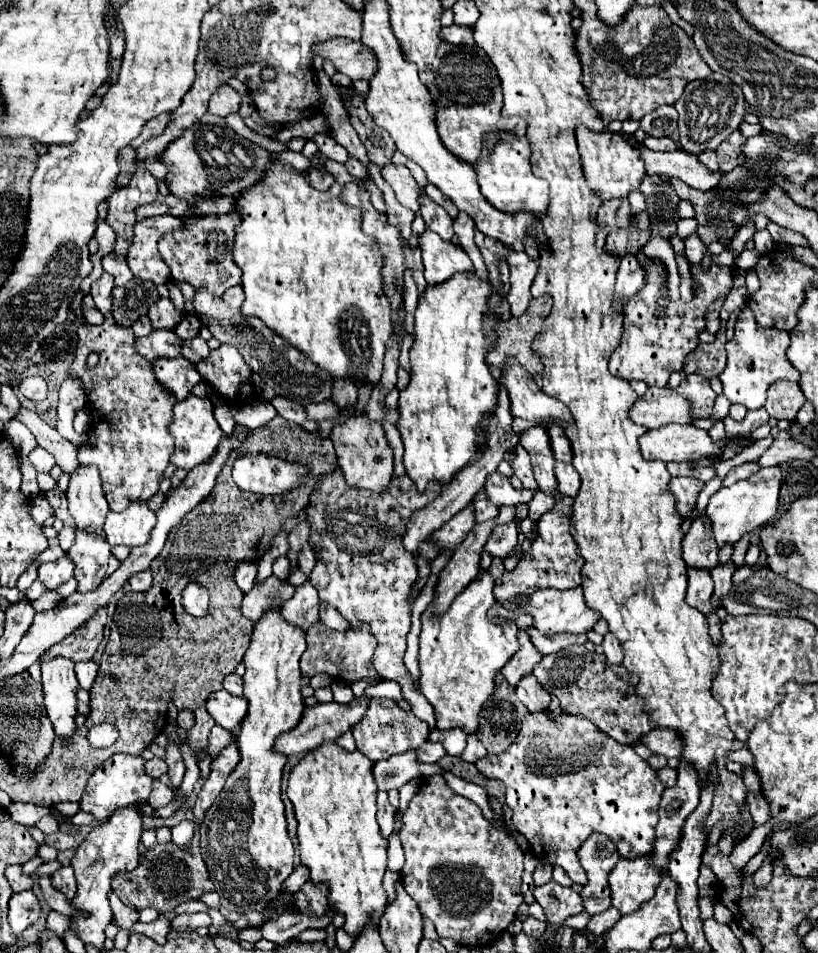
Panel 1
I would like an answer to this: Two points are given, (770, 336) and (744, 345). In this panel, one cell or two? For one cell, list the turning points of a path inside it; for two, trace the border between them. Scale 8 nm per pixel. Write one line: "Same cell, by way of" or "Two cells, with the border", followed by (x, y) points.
Same cell, by way of (757, 337)

